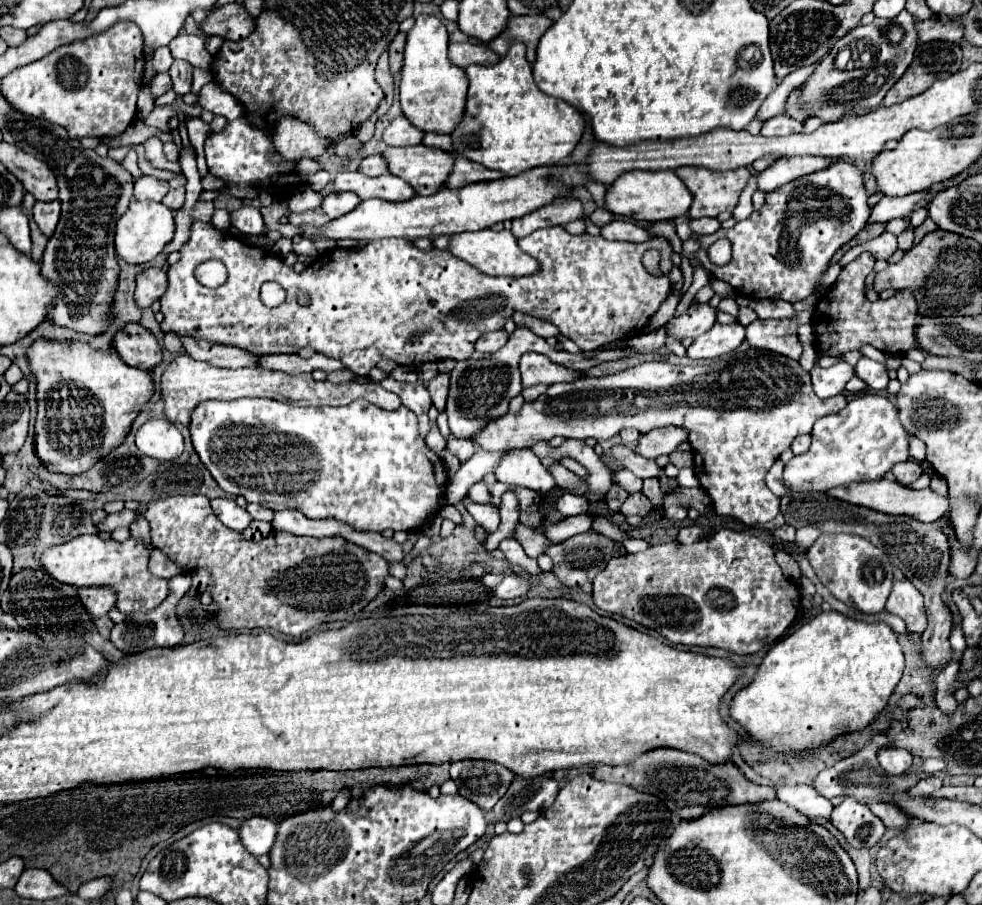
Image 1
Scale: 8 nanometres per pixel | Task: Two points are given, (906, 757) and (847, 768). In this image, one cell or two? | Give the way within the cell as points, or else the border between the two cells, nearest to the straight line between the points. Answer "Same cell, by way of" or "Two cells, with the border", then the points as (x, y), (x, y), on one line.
Two cells, with the border (889, 745), (882, 746), (877, 751), (877, 759), (879, 760), (880, 766), (883, 767), (883, 769), (889, 775), (904, 775), (905, 773), (909, 772)

